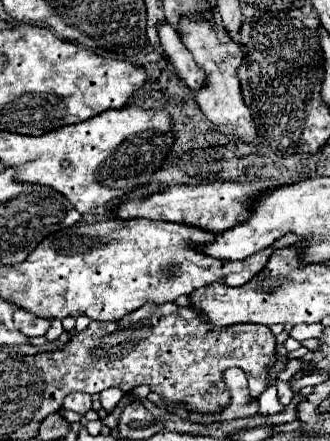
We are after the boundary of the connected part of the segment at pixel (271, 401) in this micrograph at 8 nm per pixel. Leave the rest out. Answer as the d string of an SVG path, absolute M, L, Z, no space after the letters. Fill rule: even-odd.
M275 384L265 388L263 396L259 396L259 414L277 414L281 412L285 406L279 404L277 396L275 396Z

